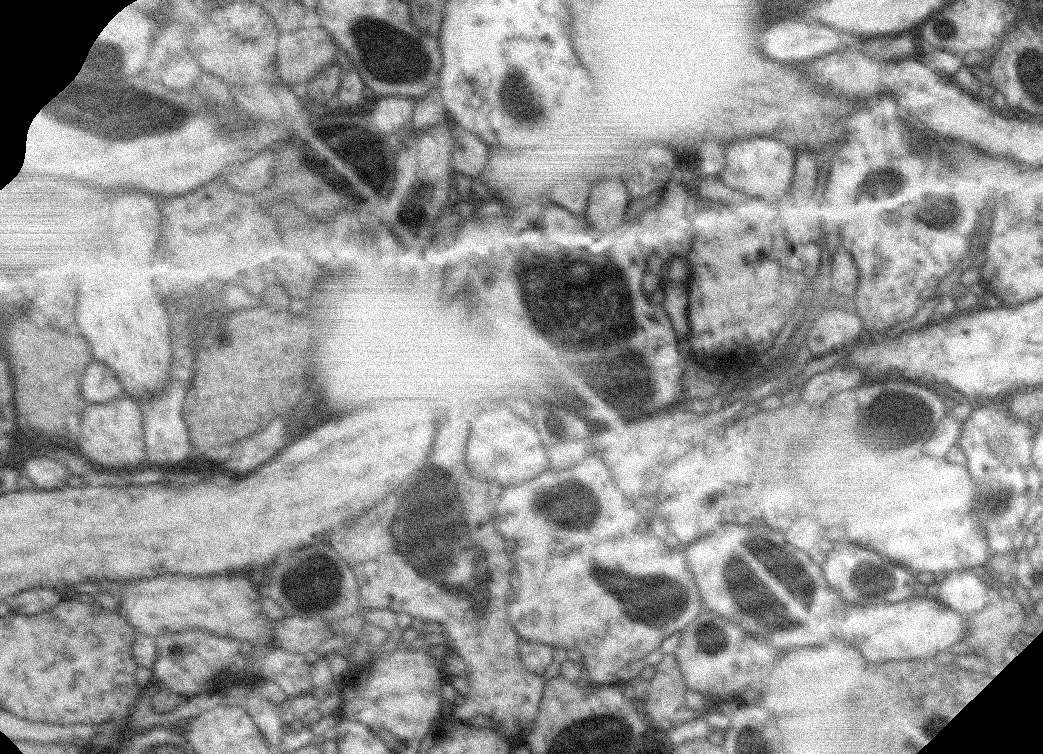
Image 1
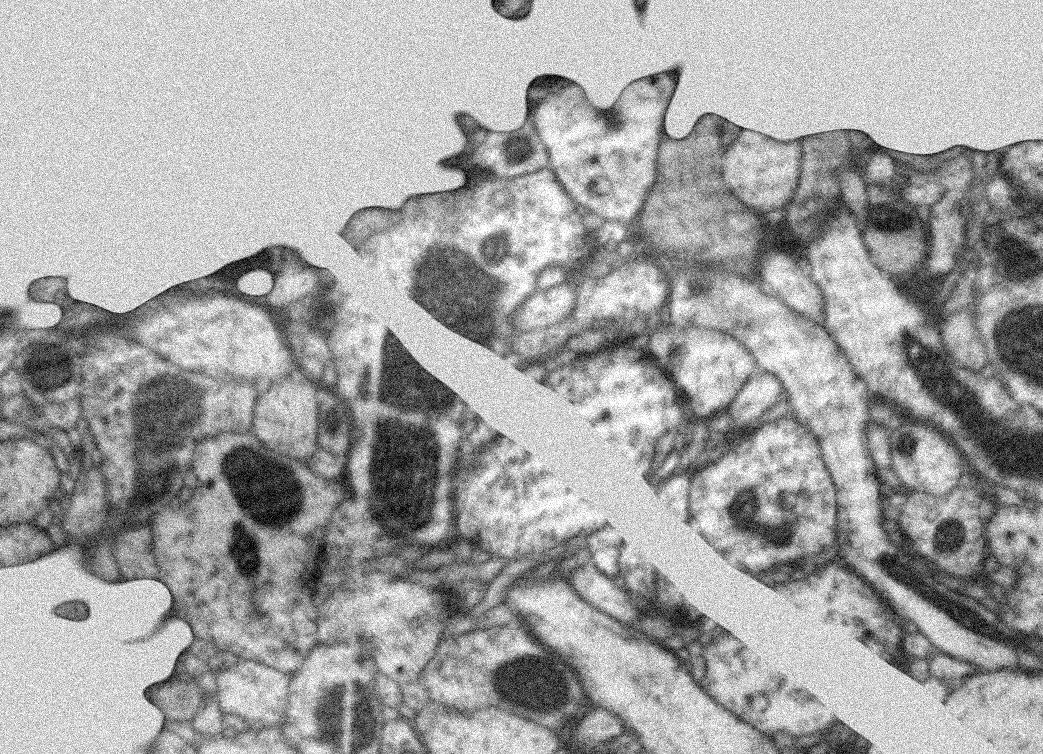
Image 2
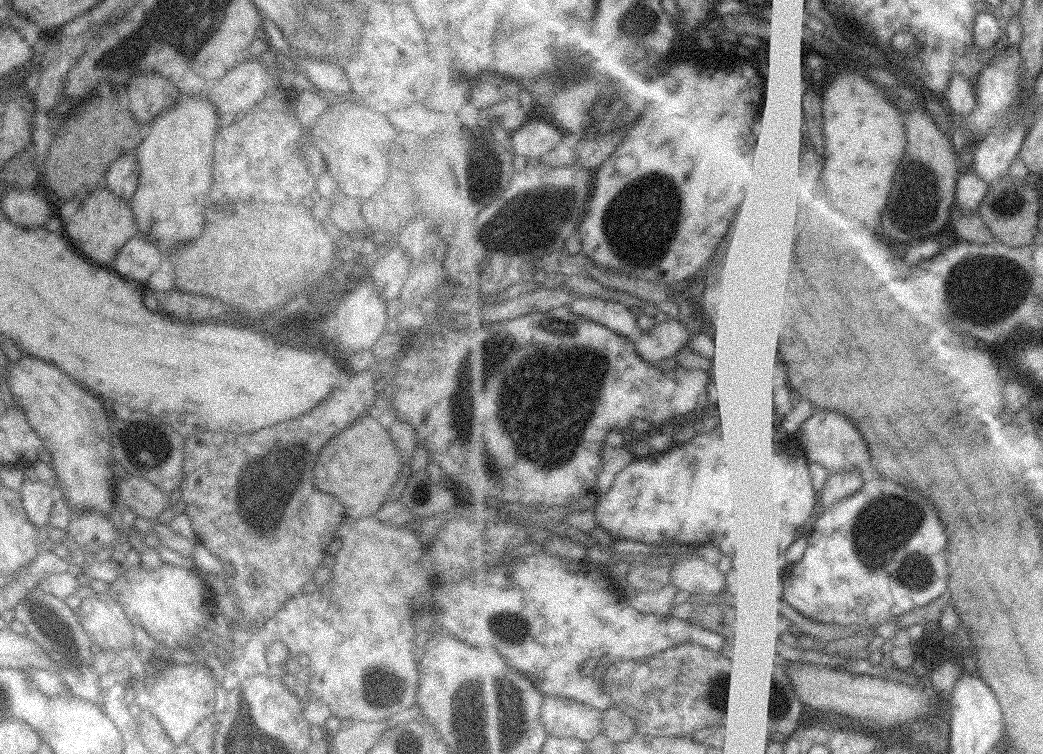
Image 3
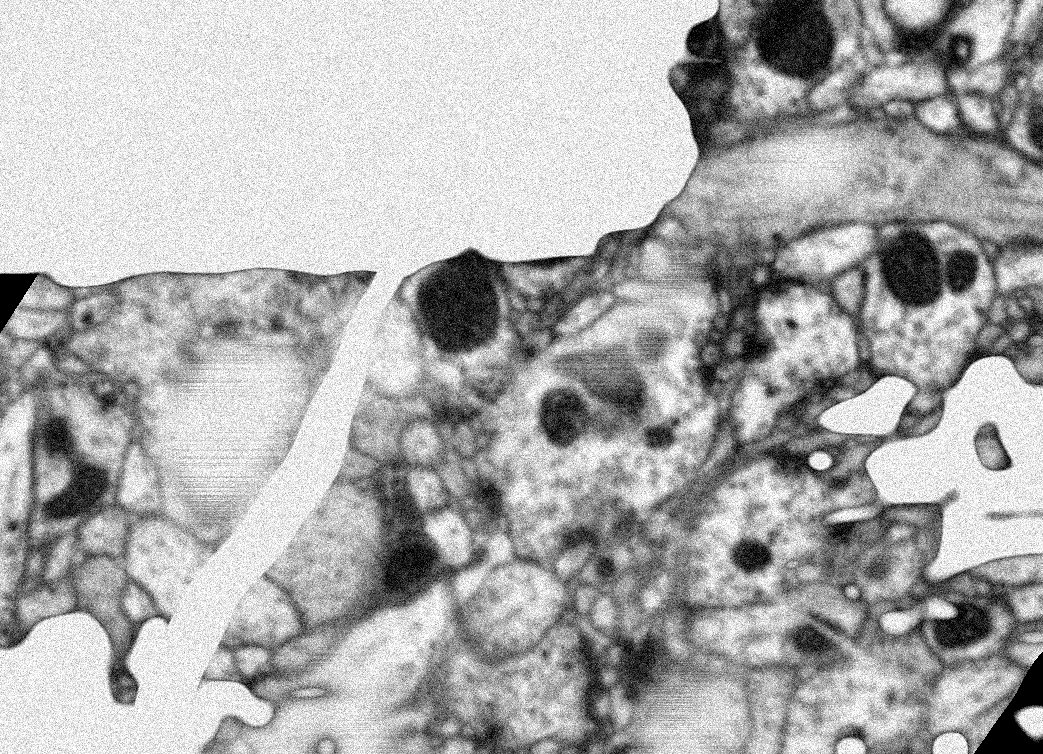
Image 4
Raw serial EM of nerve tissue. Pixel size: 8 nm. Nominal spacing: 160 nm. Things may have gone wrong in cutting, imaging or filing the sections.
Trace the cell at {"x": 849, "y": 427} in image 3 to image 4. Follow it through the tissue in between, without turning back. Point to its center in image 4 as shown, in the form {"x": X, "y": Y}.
{"x": 817, "y": 256}

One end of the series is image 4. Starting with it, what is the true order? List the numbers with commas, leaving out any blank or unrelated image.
4, 3, 1, 2

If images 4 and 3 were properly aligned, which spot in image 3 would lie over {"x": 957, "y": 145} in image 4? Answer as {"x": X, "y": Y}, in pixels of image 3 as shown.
{"x": 1007, "y": 499}

